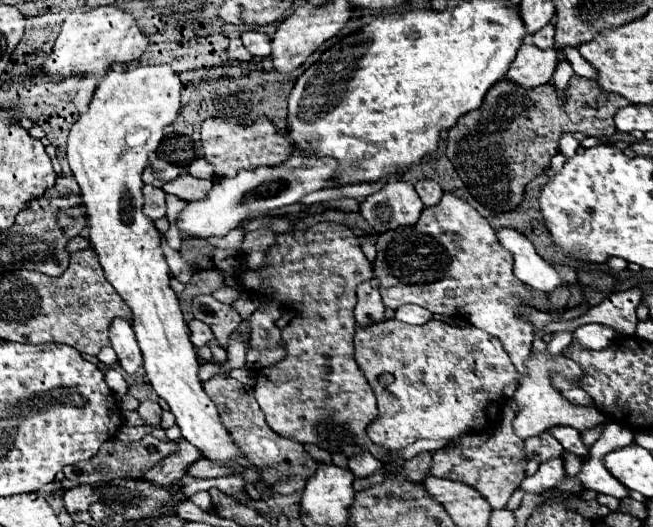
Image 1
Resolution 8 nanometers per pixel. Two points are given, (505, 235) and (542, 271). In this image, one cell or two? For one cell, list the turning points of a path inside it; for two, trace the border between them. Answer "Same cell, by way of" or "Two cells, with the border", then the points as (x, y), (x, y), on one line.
Same cell, by way of (519, 244)

